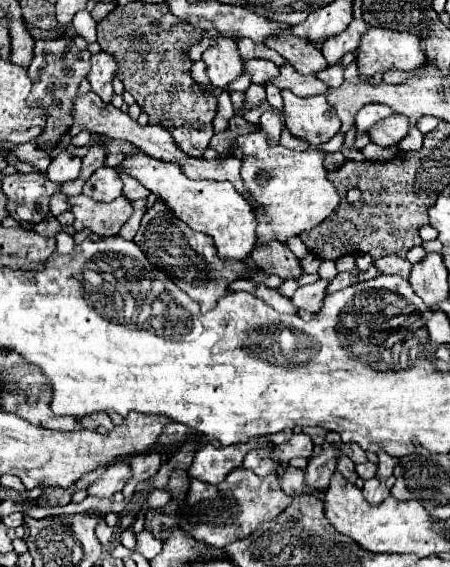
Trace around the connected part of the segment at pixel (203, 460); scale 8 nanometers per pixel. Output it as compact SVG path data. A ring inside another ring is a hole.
M249 439L247 443L235 443L231 447L213 447L211 443L207 443L195 453L193 465L189 467L187 473L189 477L201 479L203 483L217 485L227 477L229 471L241 465L243 457L247 455L247 449L253 449L259 445L267 445L267 441L263 439L261 443L261 439Z

